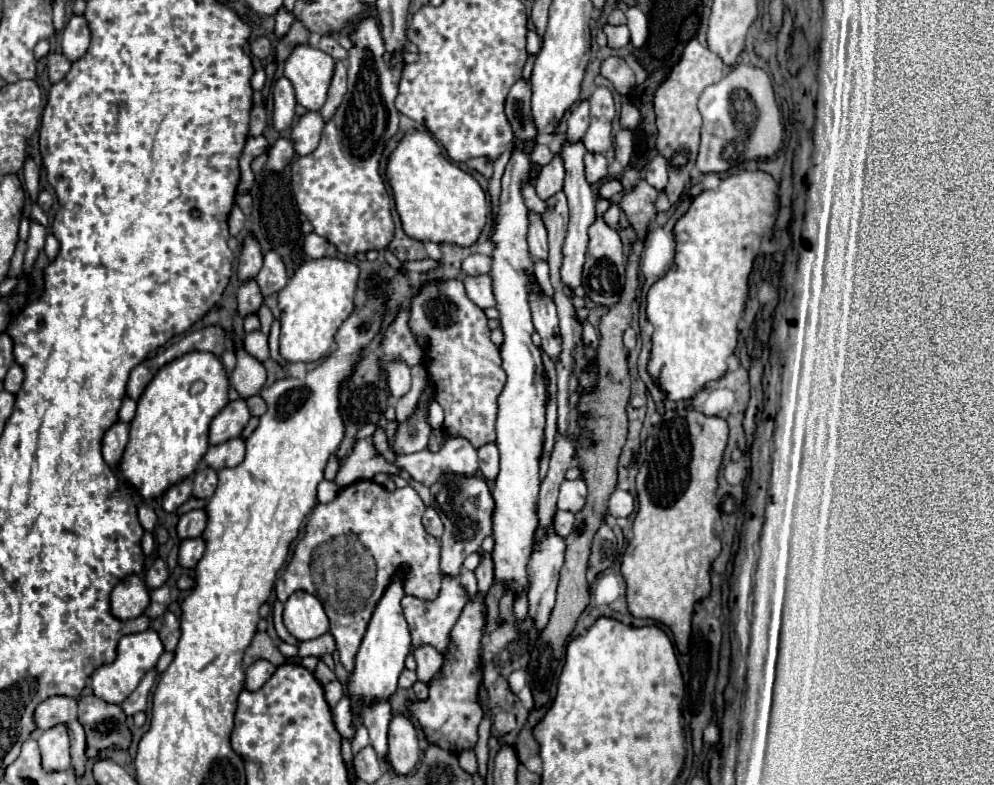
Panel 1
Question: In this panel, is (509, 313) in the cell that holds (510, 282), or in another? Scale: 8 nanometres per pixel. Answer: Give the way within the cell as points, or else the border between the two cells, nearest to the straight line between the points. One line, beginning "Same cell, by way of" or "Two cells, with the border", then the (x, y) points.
Same cell, by way of (511, 298)

